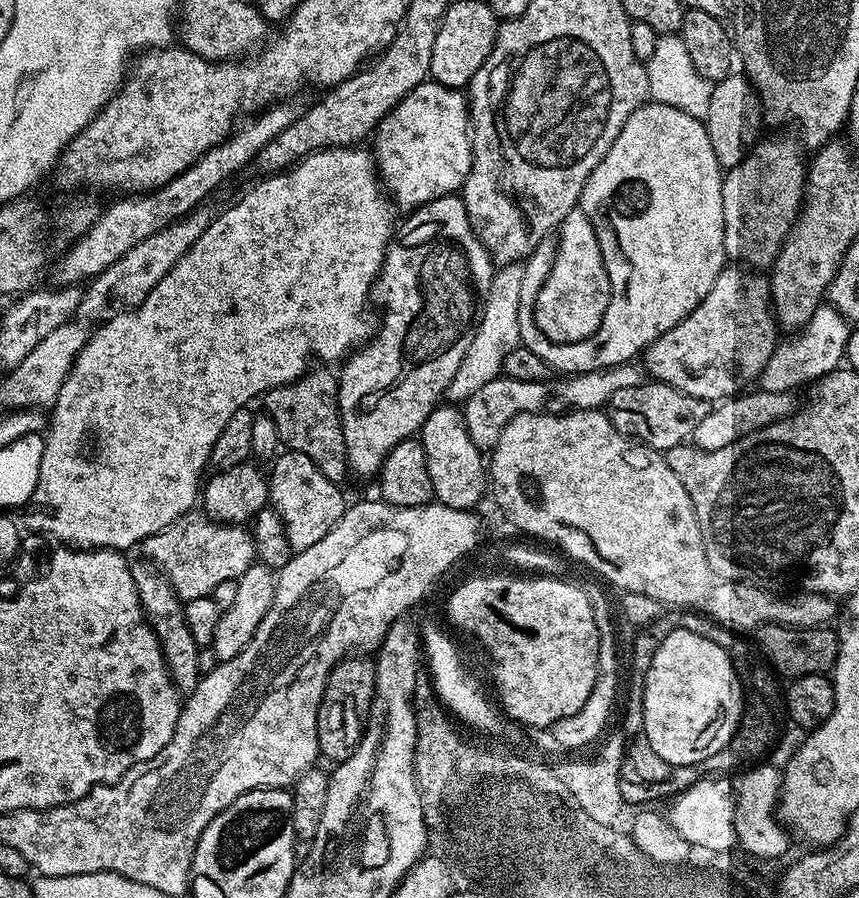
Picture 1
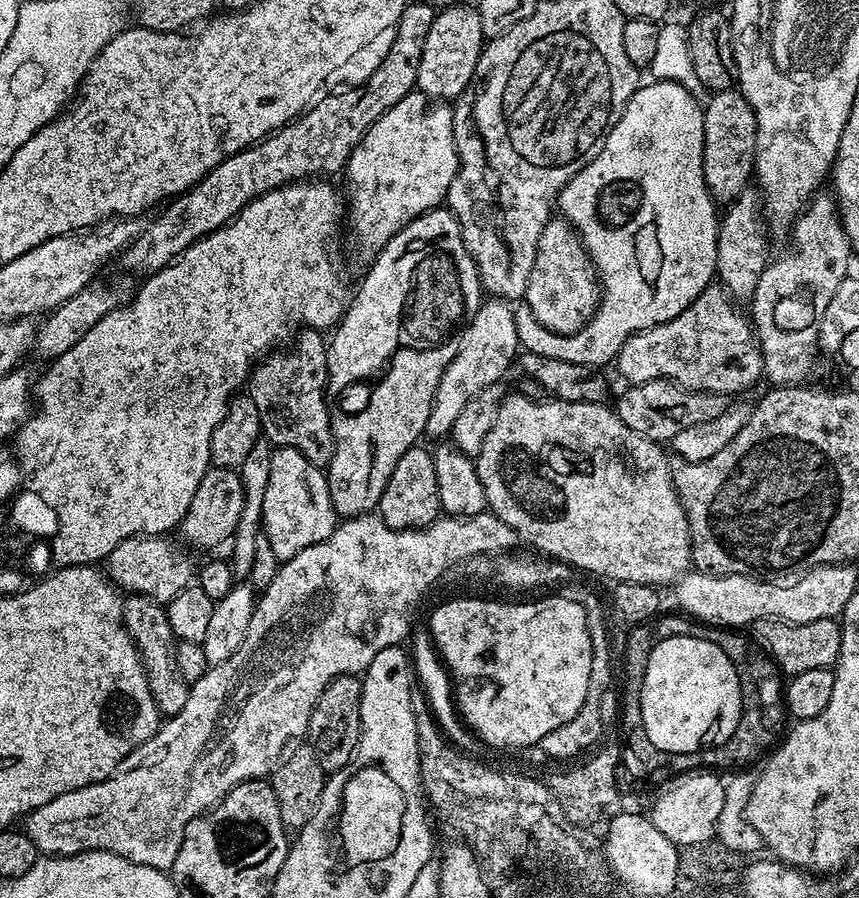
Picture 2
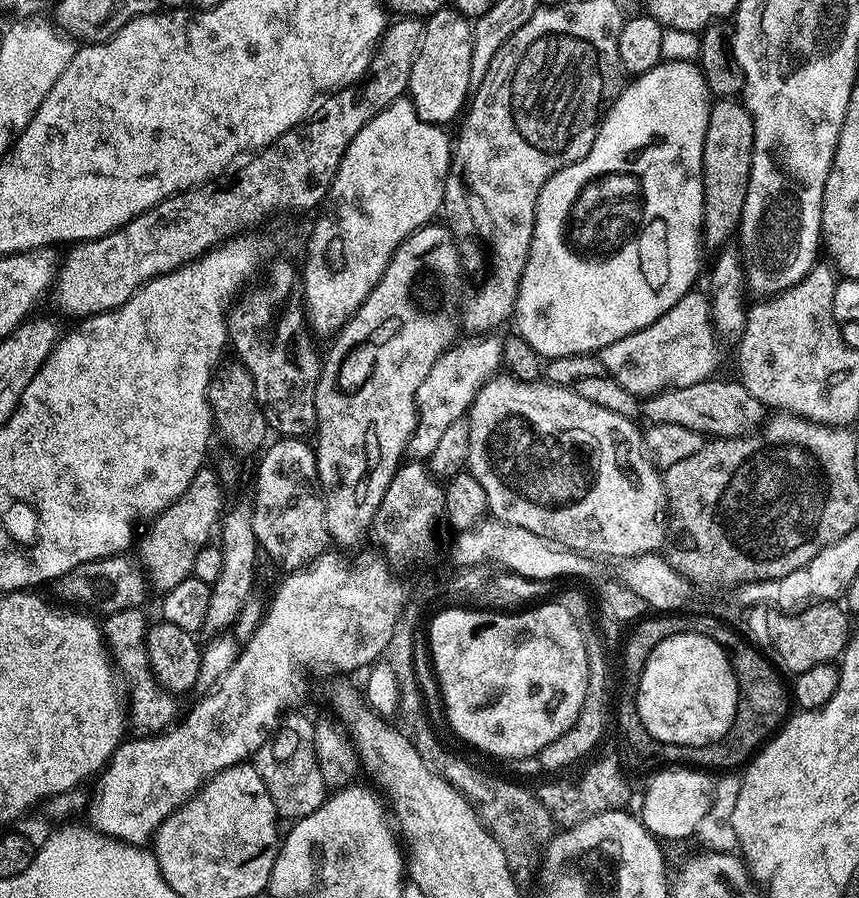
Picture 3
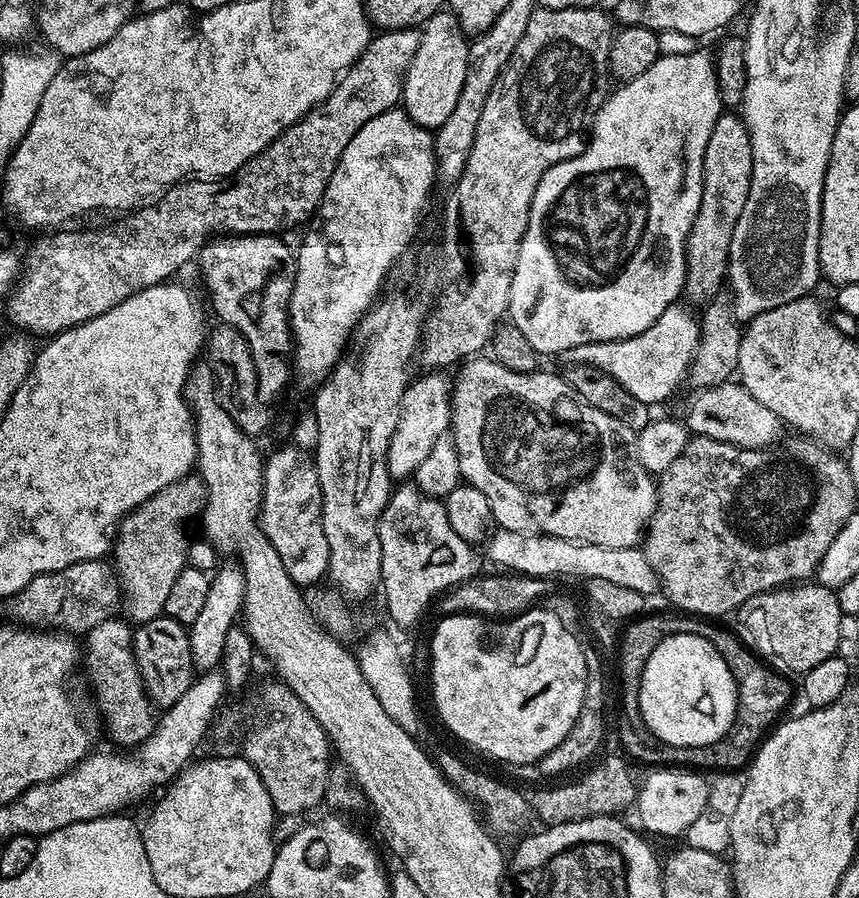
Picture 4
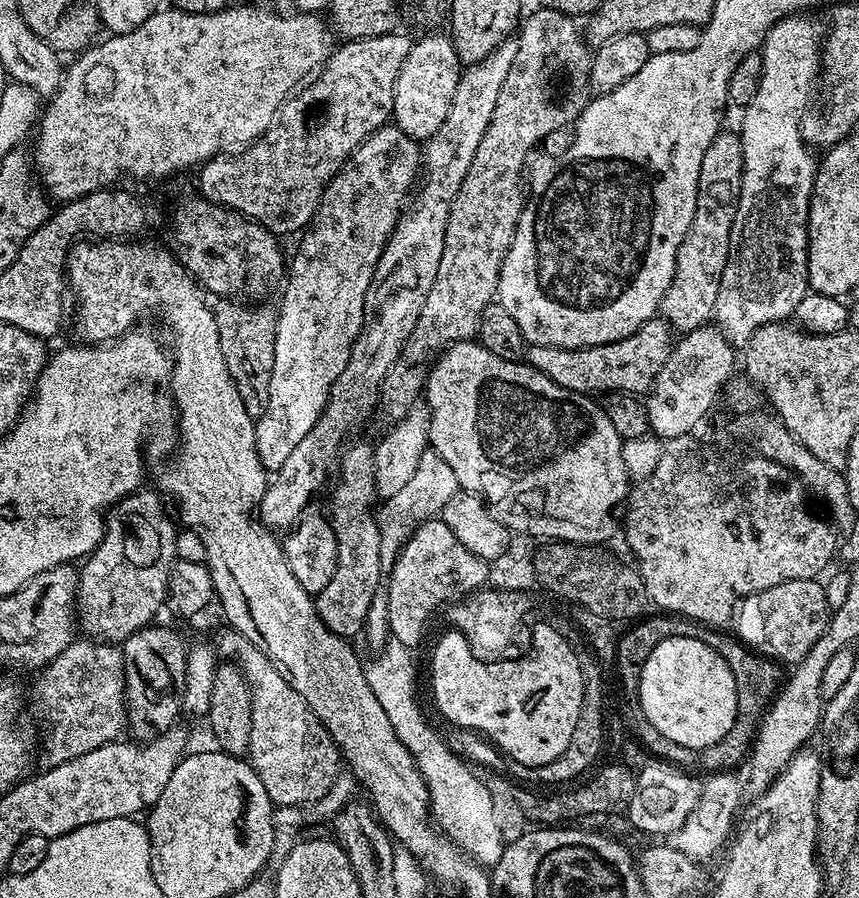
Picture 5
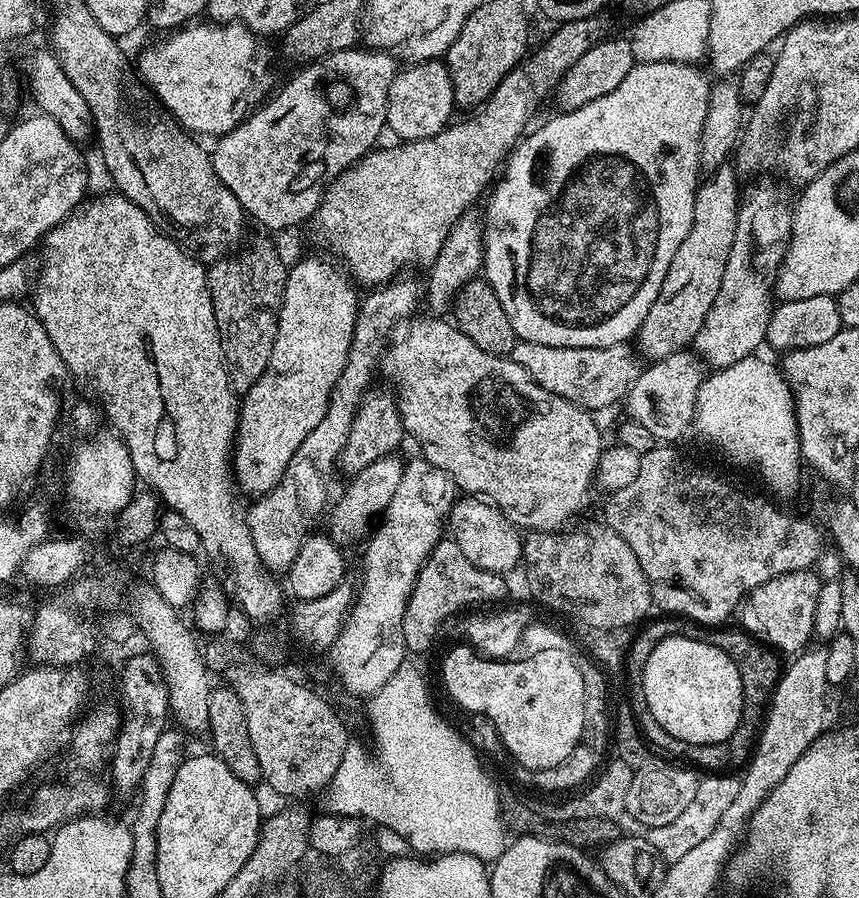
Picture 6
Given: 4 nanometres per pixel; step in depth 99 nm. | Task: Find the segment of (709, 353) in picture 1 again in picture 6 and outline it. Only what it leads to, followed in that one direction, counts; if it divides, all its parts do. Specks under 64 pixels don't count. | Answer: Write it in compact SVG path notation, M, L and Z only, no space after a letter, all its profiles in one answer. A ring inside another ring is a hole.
M520 340L514 346L511 360L520 364L546 390L566 398L579 408L597 410L608 408L627 397L642 371L633 345L625 342L609 348L571 348L570 346L542 346L538 342Z

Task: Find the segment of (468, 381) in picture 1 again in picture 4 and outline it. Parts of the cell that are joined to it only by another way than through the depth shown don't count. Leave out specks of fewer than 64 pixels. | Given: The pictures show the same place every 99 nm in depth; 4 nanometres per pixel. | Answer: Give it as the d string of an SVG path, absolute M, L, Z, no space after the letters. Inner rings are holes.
M440 370L420 375L409 383L408 389L402 394L398 426L394 430L394 438L390 438L386 454L388 474L396 482L415 477L418 466L422 466L422 461L429 456L434 442L445 436L452 423L452 384L449 377L447 380L444 377L447 375Z

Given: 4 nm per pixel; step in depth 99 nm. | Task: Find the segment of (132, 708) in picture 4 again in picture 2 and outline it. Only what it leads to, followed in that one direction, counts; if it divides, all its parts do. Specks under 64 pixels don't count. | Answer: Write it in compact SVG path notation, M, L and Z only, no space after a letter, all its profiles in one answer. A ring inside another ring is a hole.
M129 595L124 600L124 625L131 632L132 640L140 652L140 658L144 661L144 668L148 672L150 690L156 700L156 705L165 717L178 714L178 710L186 706L190 684L177 671L173 648L174 637L165 605L159 604L151 596Z

